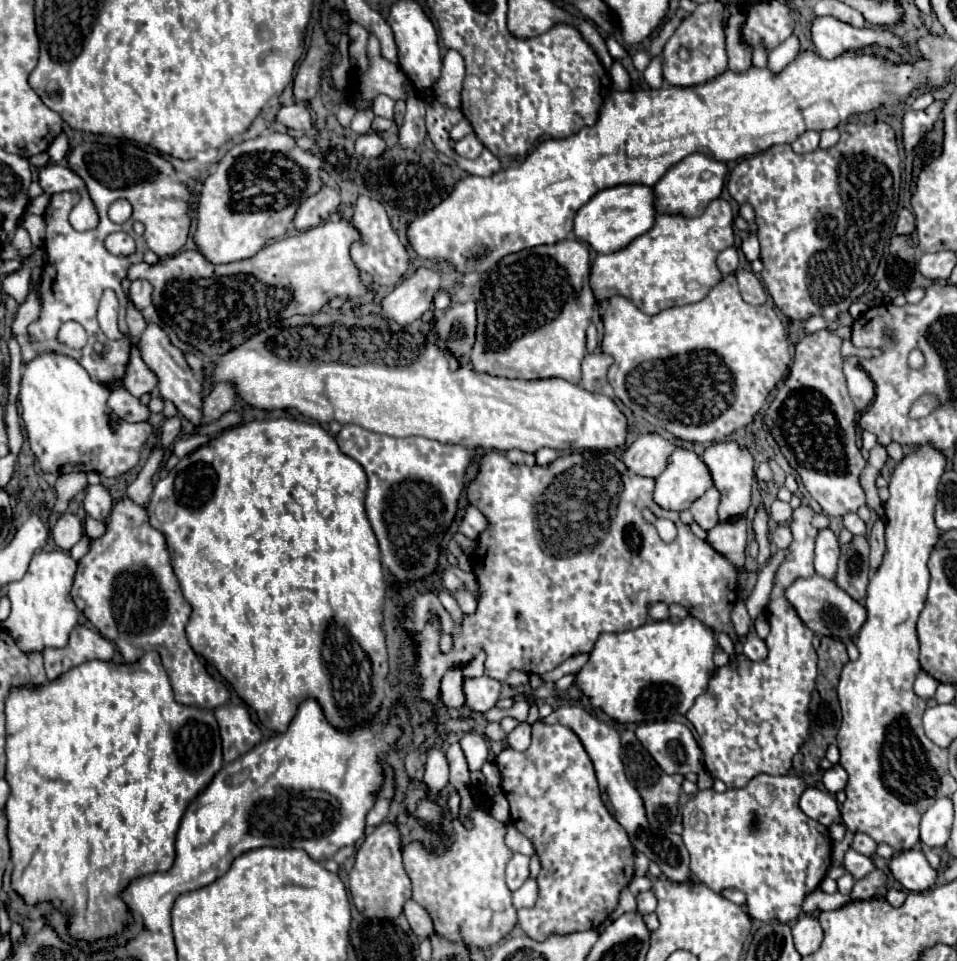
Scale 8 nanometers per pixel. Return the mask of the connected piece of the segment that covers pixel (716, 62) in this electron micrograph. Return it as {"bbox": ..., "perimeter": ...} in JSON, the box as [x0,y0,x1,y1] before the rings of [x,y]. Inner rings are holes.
{"bbox":[662,2,728,88],"perimeter":[[[706,2],[700,4],[692,16],[688,16],[678,30],[672,34],[672,38],[666,42],[662,58],[664,58],[664,80],[672,86],[690,88],[704,84],[708,80],[714,80],[722,72],[728,70],[728,58],[726,58],[726,46],[724,46],[724,32],[722,32],[722,2]]]}

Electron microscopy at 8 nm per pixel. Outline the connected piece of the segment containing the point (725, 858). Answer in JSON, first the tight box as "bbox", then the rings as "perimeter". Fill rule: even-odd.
{"bbox":[682,774,832,924],"perimeter":[[[758,774],[746,788],[732,788],[722,794],[700,790],[692,796],[682,810],[682,838],[690,852],[694,880],[718,894],[726,888],[746,892],[748,914],[754,920],[778,920],[784,924],[796,920],[802,914],[804,898],[820,886],[832,864],[828,828],[808,818],[798,806],[804,790],[806,782],[800,776]],[[760,786],[764,790],[764,804],[756,798]]]}

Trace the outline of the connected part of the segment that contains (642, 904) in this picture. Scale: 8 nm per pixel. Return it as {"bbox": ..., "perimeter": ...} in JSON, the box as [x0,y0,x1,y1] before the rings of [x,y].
{"bbox":[636,890,656,914],"perimeter":[[[652,890],[640,892],[636,896],[636,902],[638,902],[638,912],[642,912],[642,914],[650,914],[650,912],[656,910],[656,896],[654,896]]]}

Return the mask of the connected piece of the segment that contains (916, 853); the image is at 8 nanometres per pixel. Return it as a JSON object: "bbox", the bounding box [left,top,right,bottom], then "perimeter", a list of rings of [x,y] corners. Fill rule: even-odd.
{"bbox":[890,848,938,892],"perimeter":[[[918,848],[896,854],[890,860],[890,870],[894,878],[910,892],[924,892],[938,880],[938,872],[928,864],[924,852]]]}

